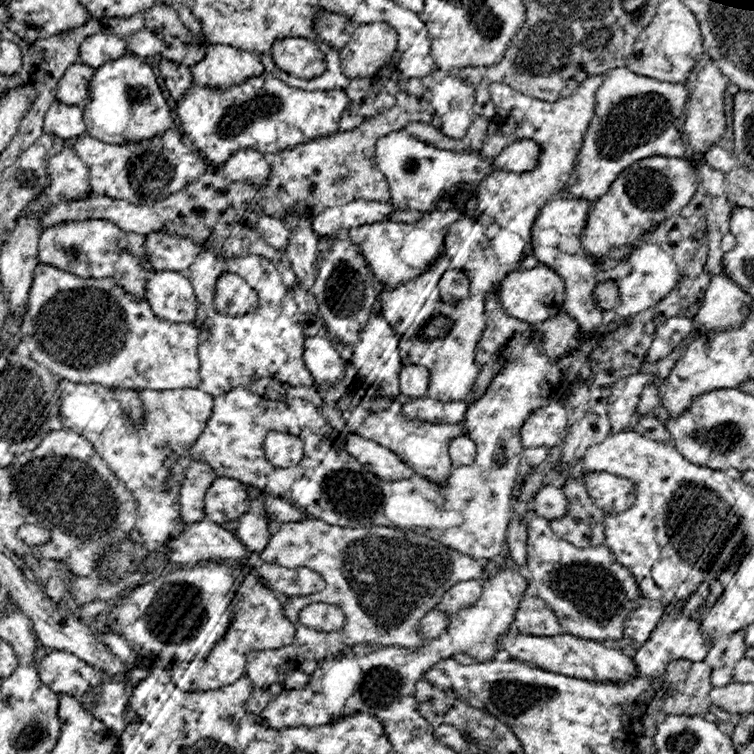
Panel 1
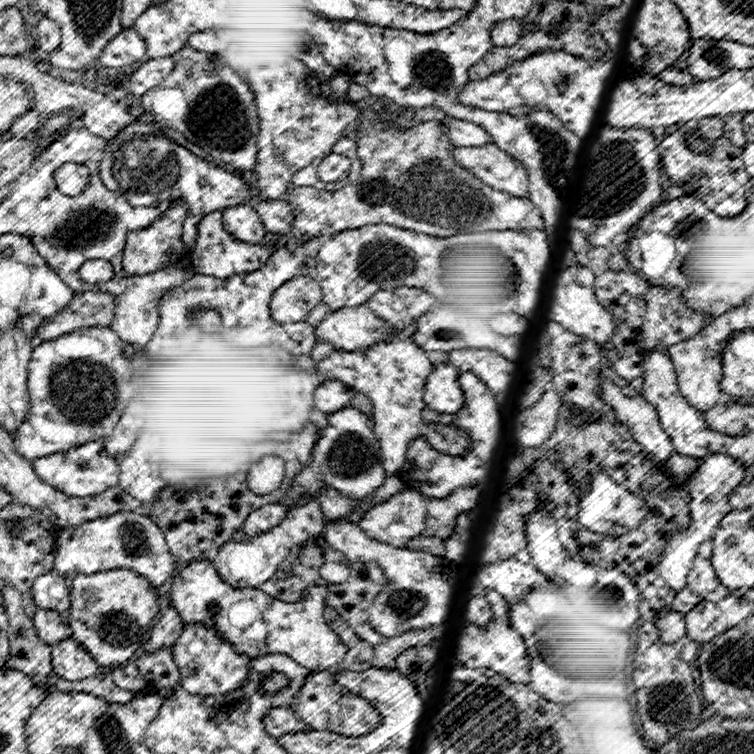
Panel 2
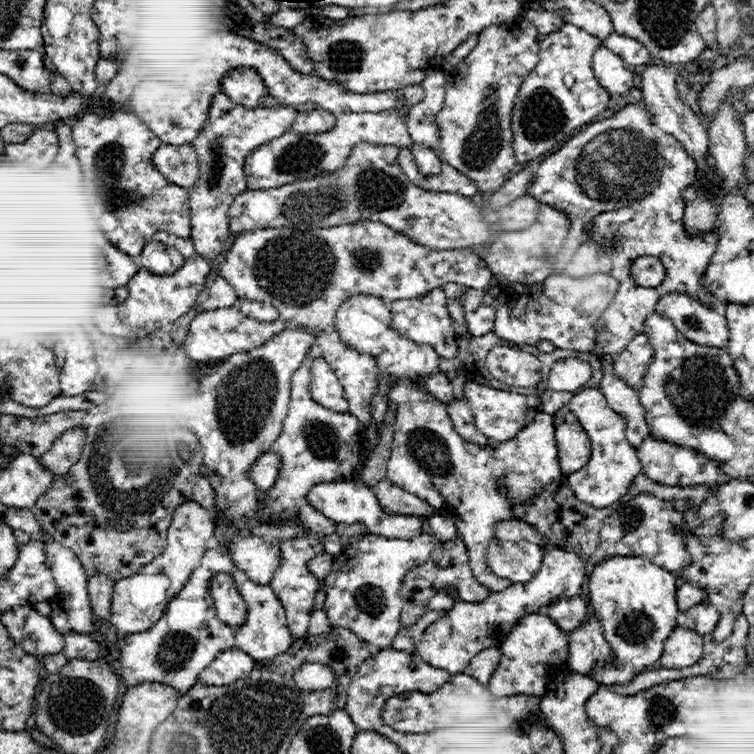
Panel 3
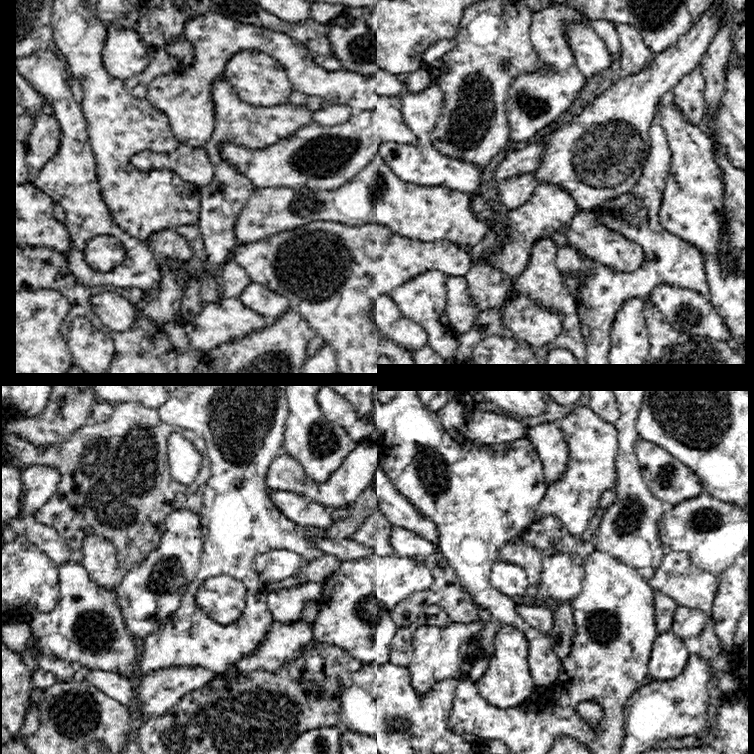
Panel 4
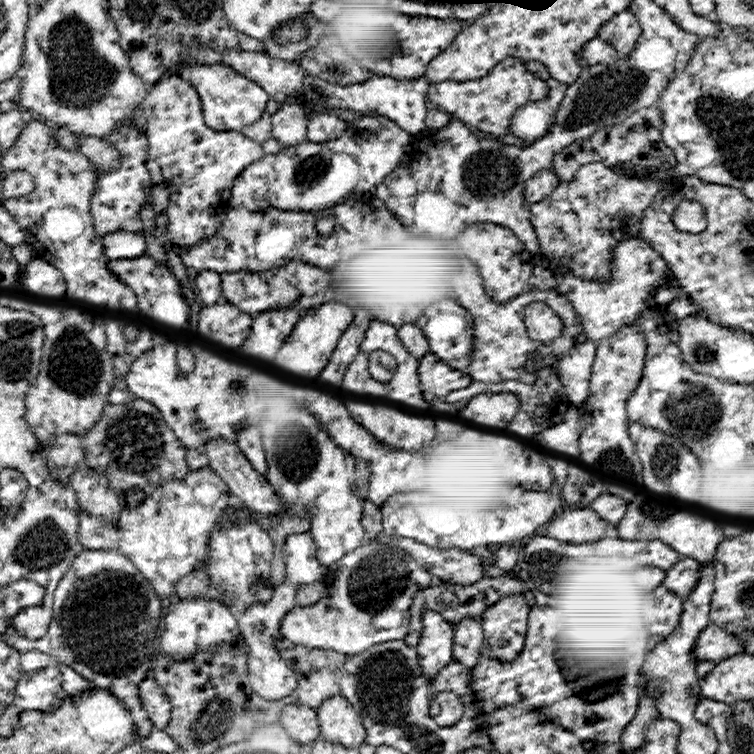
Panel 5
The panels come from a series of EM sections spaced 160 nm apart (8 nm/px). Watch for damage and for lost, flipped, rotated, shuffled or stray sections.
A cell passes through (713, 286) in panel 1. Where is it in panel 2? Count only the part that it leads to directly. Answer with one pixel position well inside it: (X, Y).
(708, 488)

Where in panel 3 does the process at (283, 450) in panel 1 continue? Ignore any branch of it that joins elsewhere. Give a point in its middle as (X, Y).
(480, 312)

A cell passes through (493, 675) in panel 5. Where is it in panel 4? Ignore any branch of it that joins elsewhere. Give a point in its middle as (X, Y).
(614, 615)

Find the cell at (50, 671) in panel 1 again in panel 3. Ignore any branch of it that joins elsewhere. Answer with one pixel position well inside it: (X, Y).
(631, 51)

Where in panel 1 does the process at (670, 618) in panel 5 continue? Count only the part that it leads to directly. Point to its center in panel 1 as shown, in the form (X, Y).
(96, 48)

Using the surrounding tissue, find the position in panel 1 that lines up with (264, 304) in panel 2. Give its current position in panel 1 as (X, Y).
(252, 435)

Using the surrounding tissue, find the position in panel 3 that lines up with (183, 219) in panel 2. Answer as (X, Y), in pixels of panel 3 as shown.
(574, 218)

